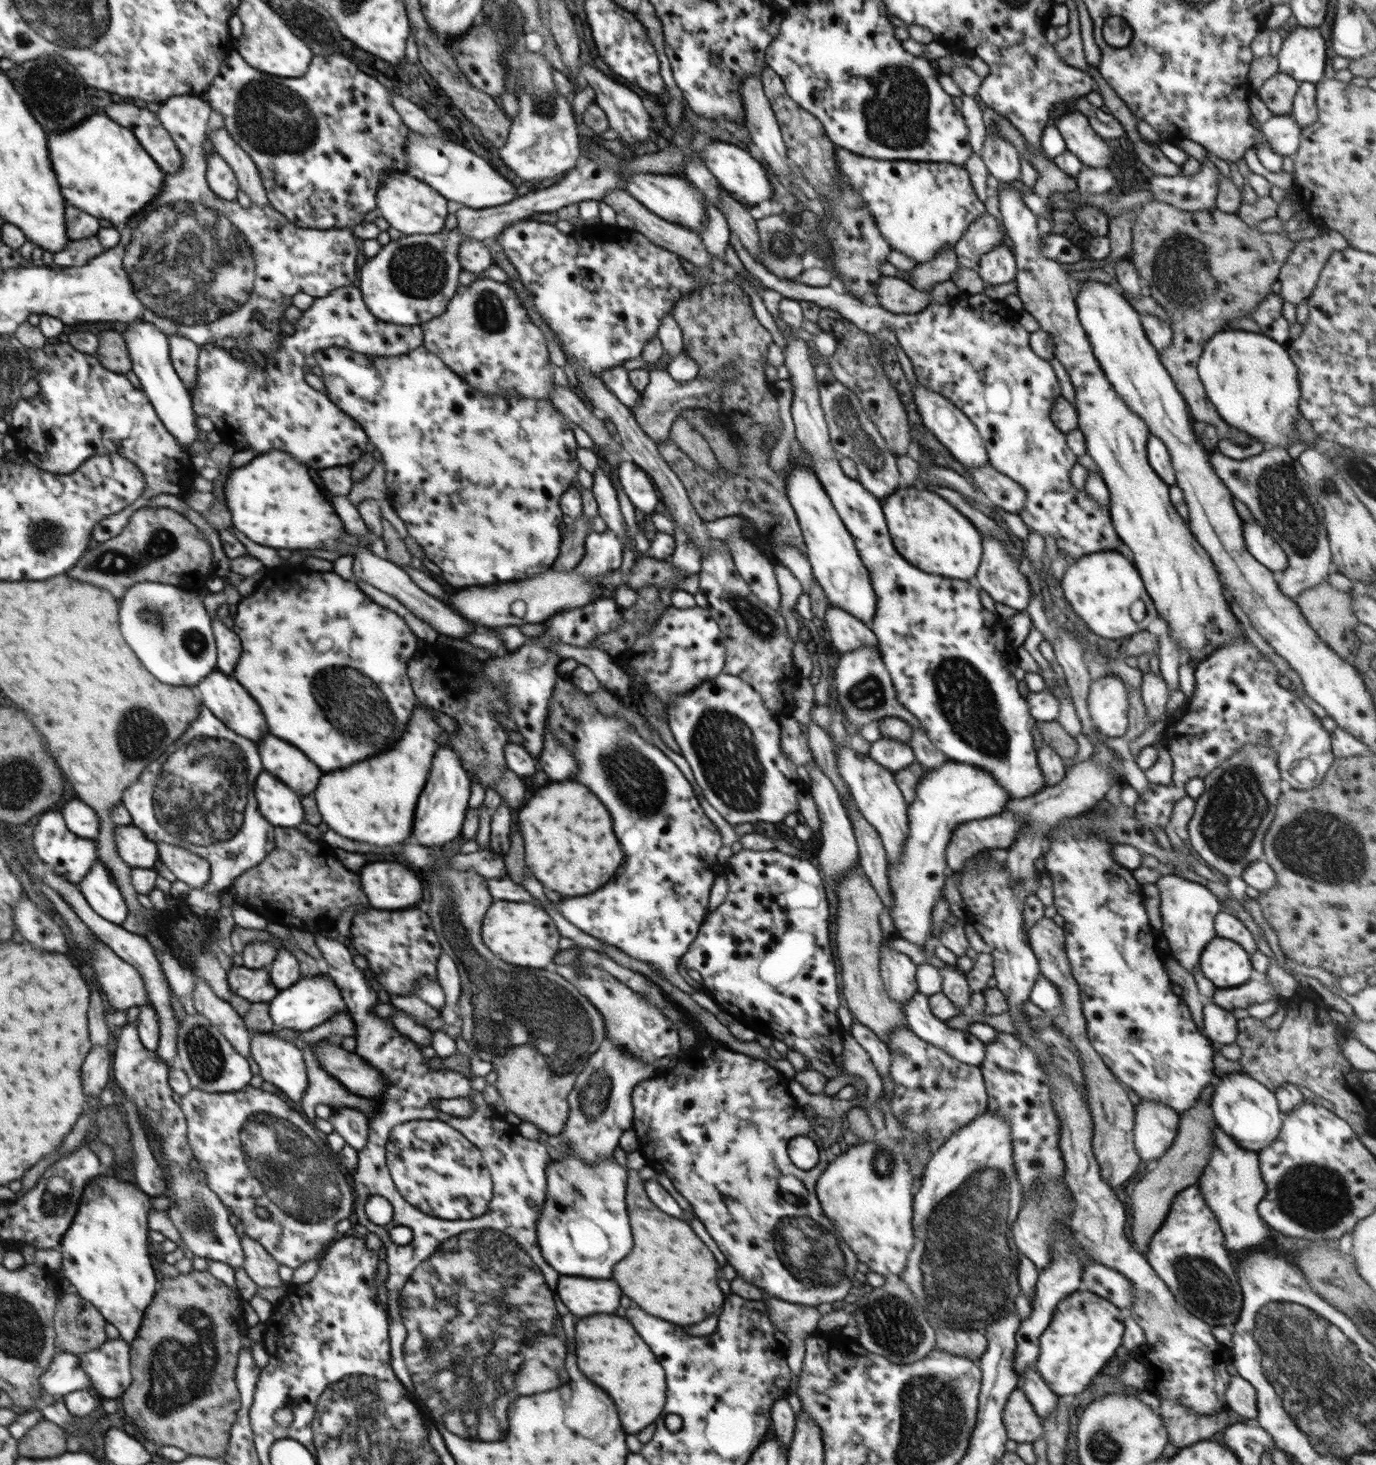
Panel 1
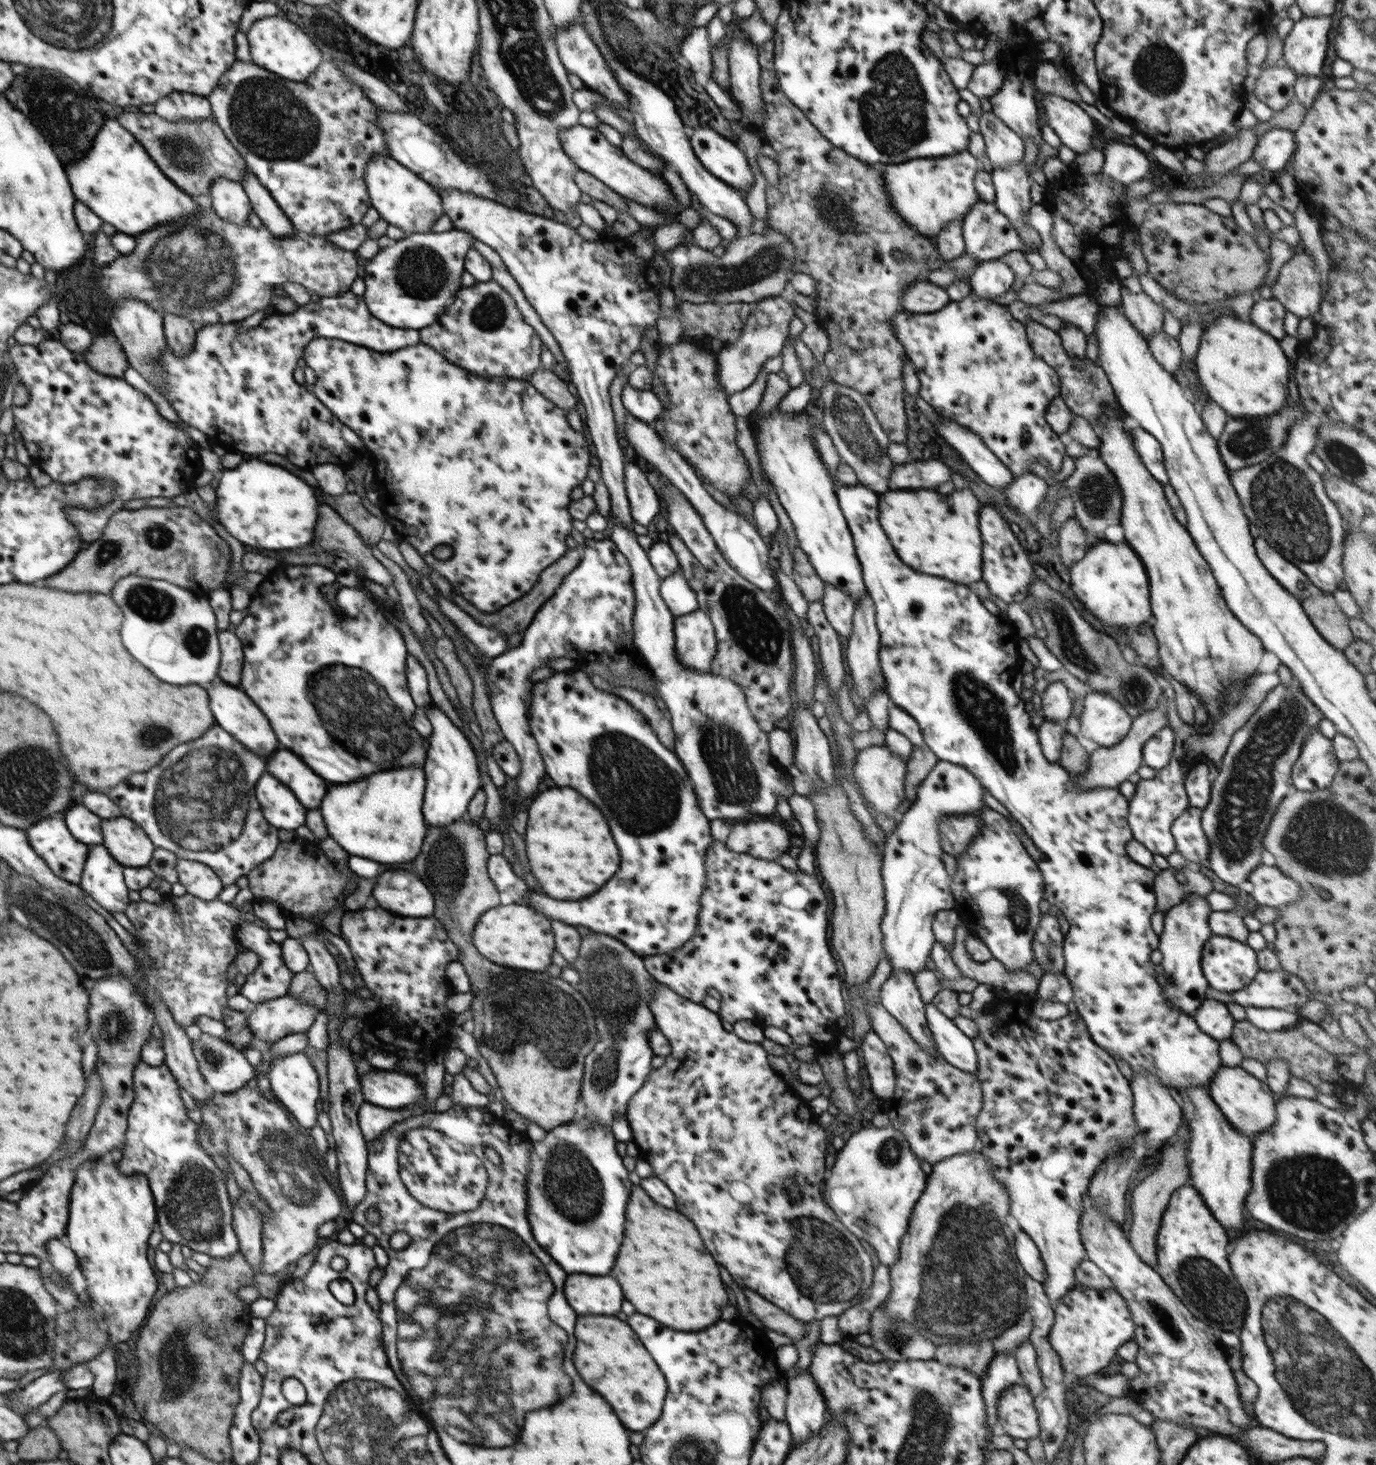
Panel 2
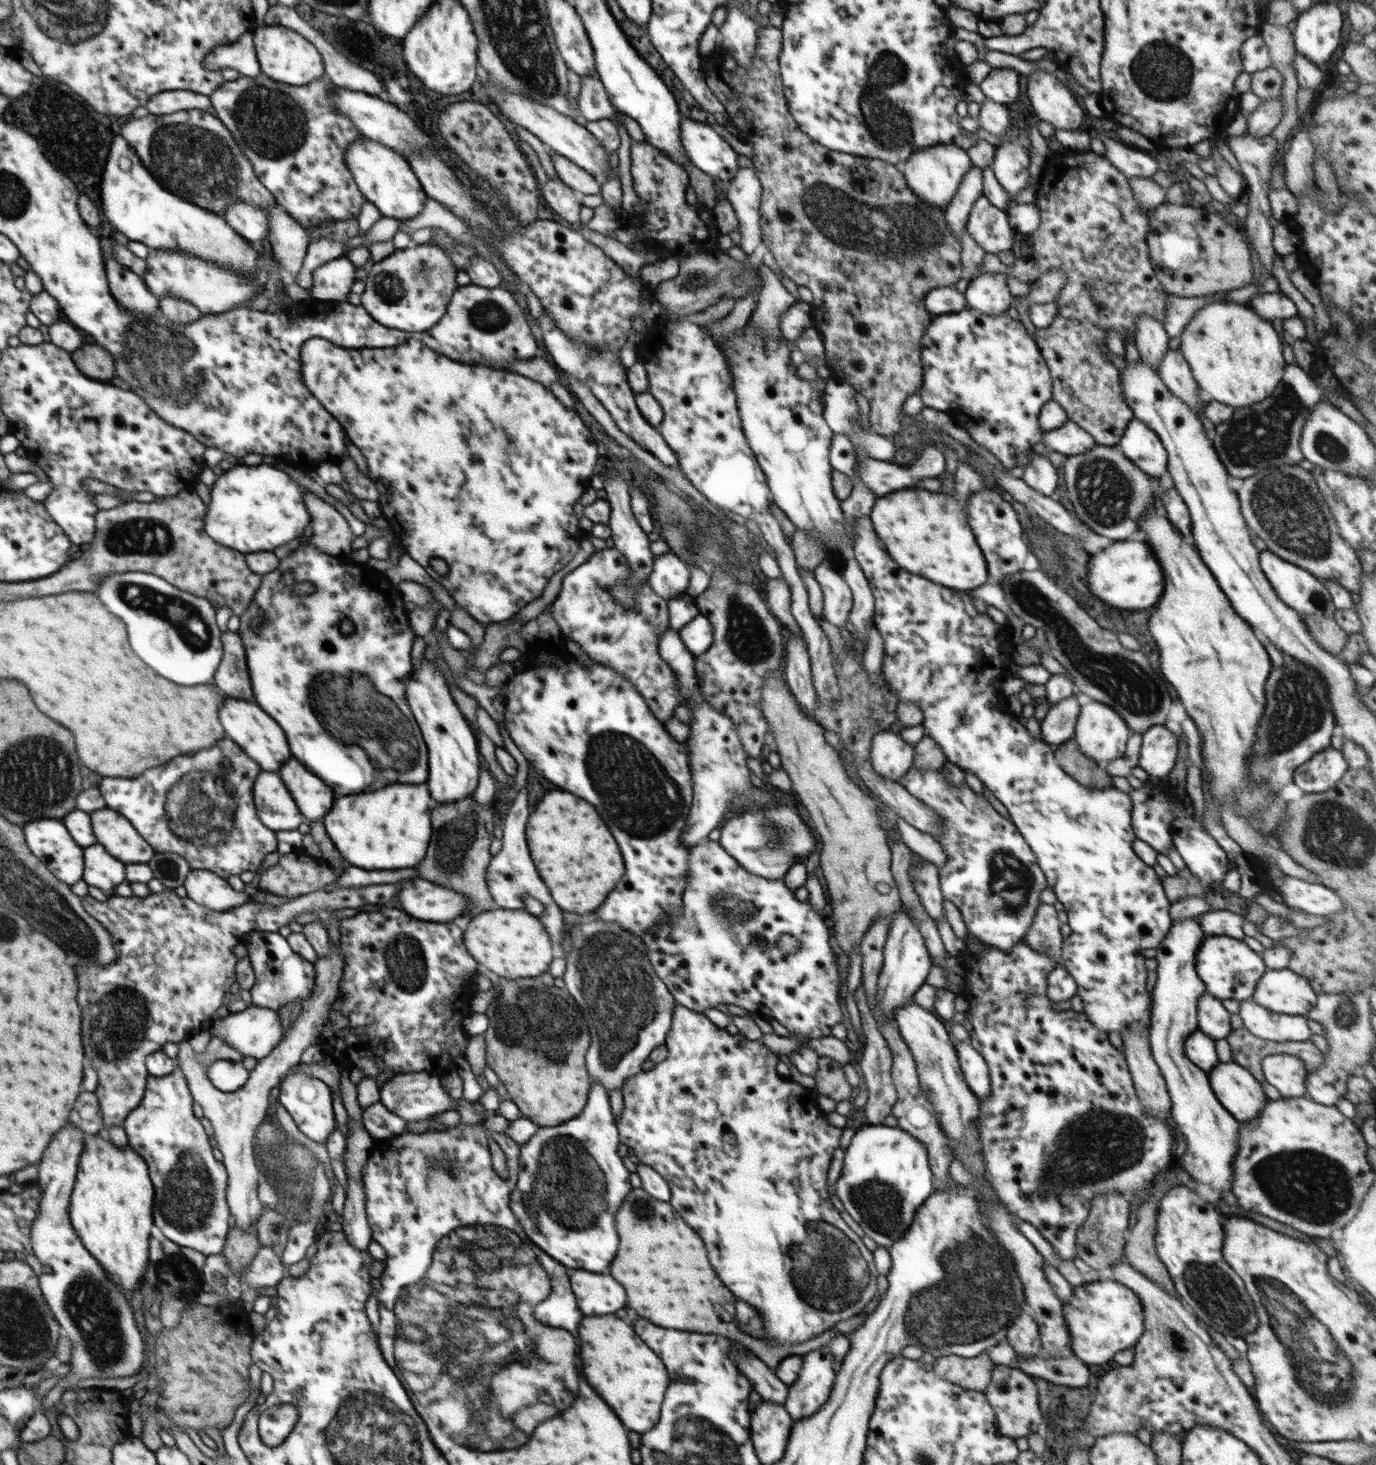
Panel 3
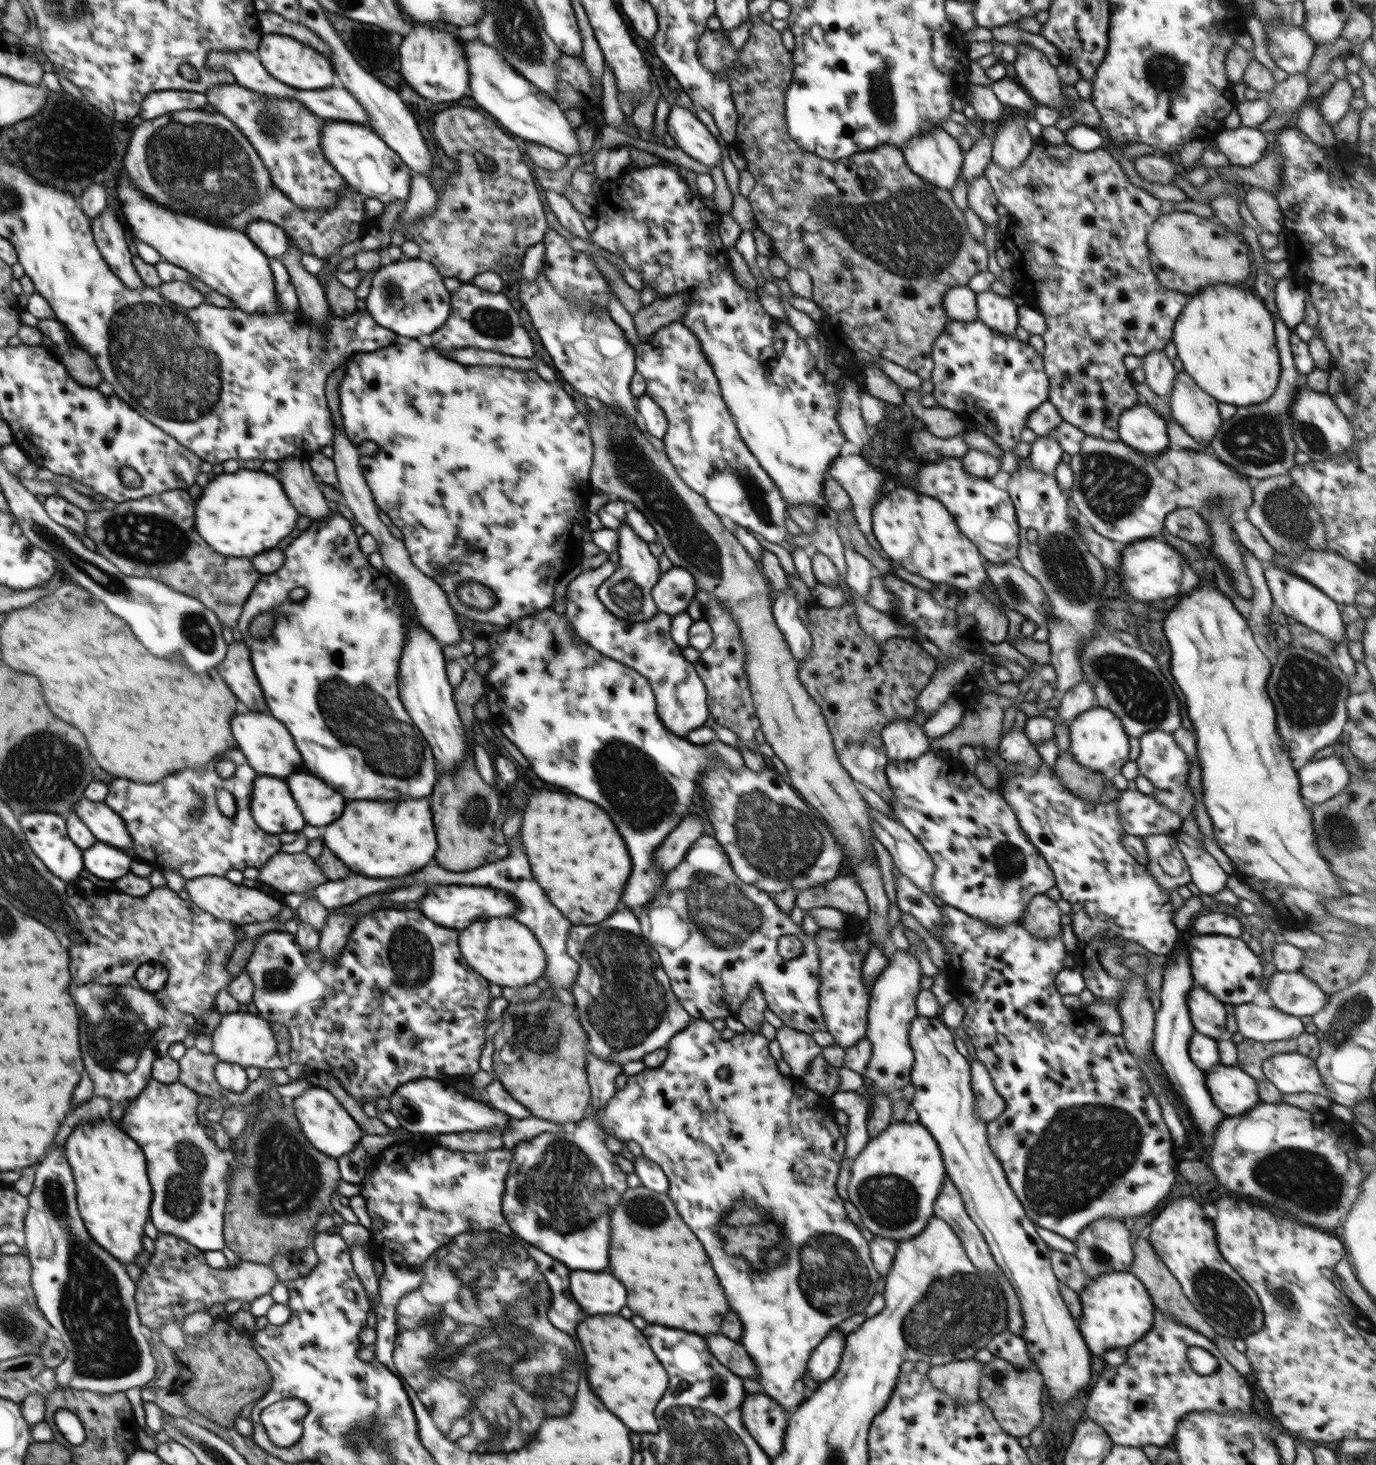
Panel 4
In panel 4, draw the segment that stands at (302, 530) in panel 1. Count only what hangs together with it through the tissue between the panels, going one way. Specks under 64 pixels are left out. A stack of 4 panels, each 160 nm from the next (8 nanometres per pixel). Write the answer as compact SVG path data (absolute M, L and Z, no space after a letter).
M244 470L228 474L223 472L203 488L195 502L196 530L198 534L224 556L256 556L274 548L286 538L298 520L298 512L282 492L277 475L265 471Z

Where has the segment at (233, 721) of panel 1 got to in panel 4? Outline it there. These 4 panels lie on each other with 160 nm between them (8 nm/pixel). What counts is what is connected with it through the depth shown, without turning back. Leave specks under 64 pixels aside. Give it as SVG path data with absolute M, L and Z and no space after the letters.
M260 712L236 714L232 720L232 732L238 740L240 750L248 758L248 764L258 774L268 774L268 776L276 776L276 778L286 778L286 776L294 774L296 770L305 770L302 766L304 762L300 758L300 752L296 750L294 740L290 736L290 732L286 730L286 726L266 714L268 712L264 712L264 714L260 714Z

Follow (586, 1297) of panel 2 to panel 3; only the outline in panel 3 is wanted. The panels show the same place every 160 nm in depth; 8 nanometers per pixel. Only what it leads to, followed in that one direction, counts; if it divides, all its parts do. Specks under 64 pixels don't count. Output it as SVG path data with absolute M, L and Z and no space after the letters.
M574 1270L570 1274L570 1282L578 1308L586 1316L614 1314L626 1306L626 1292L610 1274Z

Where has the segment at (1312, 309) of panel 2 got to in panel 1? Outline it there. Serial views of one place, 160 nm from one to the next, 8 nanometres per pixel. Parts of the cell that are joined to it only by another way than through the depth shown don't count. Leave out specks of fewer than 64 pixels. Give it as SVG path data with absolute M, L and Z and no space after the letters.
M1331 230L1328 233L1322 233L1313 239L1302 239L1298 242L1294 251L1286 259L1282 265L1281 274L1278 275L1277 280L1280 281L1279 294L1286 302L1291 302L1298 305L1305 302L1316 288L1317 280L1322 272L1323 266L1326 264L1328 258L1335 250L1344 250L1348 248L1348 241L1340 234L1340 232Z

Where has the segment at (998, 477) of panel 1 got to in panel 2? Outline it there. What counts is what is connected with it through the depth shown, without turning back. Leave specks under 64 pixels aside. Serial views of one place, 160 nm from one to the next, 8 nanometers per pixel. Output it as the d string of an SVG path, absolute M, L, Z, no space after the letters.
M1027 473L1026 475L1015 477L1015 480L1007 488L1000 488L1000 491L1006 495L1010 504L1019 513L1034 517L1037 512L1037 506L1045 500L1048 484L1046 480L1034 473Z

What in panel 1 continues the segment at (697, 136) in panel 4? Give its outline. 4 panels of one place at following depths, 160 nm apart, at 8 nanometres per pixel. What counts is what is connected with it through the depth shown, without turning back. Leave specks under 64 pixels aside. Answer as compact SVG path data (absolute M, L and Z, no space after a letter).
M712 141L706 145L703 152L703 162L716 177L718 183L726 191L746 206L758 205L762 200L771 200L772 191L770 180L764 166L756 160L748 151L726 141Z

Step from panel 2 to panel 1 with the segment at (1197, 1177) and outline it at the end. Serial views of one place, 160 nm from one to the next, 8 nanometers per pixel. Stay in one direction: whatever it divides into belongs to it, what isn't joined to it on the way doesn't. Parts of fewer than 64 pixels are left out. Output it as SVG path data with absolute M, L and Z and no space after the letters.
M1214 1127L1214 1148L1209 1163L1204 1167L1196 1185L1202 1198L1216 1215L1225 1236L1225 1247L1232 1252L1244 1252L1264 1247L1268 1234L1272 1232L1257 1211L1260 1200L1265 1197L1266 1185L1259 1167L1259 1156L1254 1151L1242 1148L1220 1130Z

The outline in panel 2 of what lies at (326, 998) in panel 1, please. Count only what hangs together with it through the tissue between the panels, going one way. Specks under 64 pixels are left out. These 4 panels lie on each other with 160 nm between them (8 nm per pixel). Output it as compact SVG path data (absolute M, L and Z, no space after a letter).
M289 992L278 999L253 1006L248 1012L248 1027L255 1039L274 1044L288 1035L307 1032L318 1014L320 1009Z

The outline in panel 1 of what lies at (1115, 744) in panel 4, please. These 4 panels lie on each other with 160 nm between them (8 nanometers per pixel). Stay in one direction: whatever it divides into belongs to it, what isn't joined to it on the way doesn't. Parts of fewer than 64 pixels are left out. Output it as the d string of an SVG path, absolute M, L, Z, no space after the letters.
M1116 675L1092 681L1087 707L1094 726L1104 736L1125 737L1129 727L1127 685Z

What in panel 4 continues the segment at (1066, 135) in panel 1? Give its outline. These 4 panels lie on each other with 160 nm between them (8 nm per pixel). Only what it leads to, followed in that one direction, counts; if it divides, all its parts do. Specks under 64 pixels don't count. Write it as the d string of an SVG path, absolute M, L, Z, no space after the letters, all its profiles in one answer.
M1018 44L1016 48L1018 56L1013 64L1019 85L1040 106L1060 112L1061 117L1068 114L1073 107L1063 103L1064 95L1057 68L1048 62L1040 50L1030 48L1028 44Z

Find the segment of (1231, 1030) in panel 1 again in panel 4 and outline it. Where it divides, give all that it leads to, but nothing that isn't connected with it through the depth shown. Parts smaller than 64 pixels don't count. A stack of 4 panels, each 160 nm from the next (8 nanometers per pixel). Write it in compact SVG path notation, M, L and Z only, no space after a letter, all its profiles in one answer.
M1192 987L1188 995L1192 1025L1198 1033L1220 1041L1228 1037L1227 1012L1224 1004L1202 987Z

